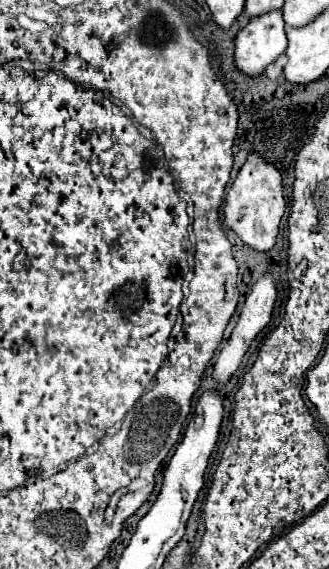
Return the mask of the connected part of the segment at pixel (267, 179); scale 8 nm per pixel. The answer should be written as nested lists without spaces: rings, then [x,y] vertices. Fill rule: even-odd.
[[[251,154],[227,192],[223,204],[225,226],[233,230],[249,248],[257,252],[267,252],[275,246],[275,238],[283,214],[285,214],[285,198],[283,198],[279,170],[273,164],[265,162],[259,154]]]

